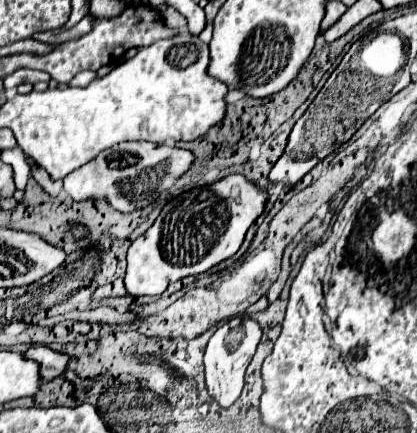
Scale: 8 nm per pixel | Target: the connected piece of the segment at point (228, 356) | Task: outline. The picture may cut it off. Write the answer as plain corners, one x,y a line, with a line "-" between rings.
246,315
234,317
232,321
224,323
210,337
210,341
206,345
206,351
204,351
206,387
208,387
208,393
218,401
220,407
226,409
240,397
240,391
244,387
244,373
246,373
246,367
248,367
252,355
256,353
260,337
262,337
260,325

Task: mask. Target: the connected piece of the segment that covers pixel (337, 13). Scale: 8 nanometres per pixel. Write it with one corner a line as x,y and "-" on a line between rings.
330,1
328,5
326,5
326,17
322,19
322,27
320,27
320,35
318,35
318,41
324,41
324,31
326,29
330,29
344,13
346,13
346,5
344,3
340,3
340,1

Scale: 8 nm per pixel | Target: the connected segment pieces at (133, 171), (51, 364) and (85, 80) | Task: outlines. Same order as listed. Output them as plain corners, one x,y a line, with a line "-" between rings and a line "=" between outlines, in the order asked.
126,141
102,151
84,167
68,173
64,177
64,189
74,201
106,201
120,213
132,213
136,209
144,209
158,199
162,191
170,189
194,165
194,159
194,153
188,149
154,145
148,141
=
46,345
30,347
24,355
28,359
34,359
40,363
40,375
44,381
52,381
54,377
60,377
70,363
70,355
66,355
62,351
54,351
=
86,70
78,73
74,79
69,83
71,87
86,87
88,86
95,78
97,73
91,70

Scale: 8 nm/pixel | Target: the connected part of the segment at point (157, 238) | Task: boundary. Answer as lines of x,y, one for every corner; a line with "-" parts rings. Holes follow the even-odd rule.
228,175
218,183
198,187
168,201
154,225
128,249
124,287
130,295
162,295
170,283
188,275
206,273
210,267
232,257
248,227
264,211
266,193
242,175
-
236,223
236,225
234,225

